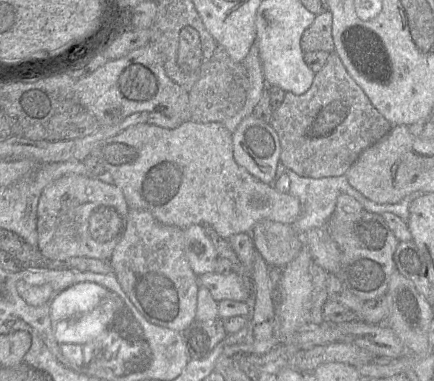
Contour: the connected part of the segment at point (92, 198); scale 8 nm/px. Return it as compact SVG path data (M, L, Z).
M66 175L51 184L49 184L40 195L37 207L37 232L38 232L38 249L49 263L63 263L73 257L89 257L109 261L114 248L123 236L126 228L129 207L123 195L123 192L114 184L108 184L99 179L87 175Z

